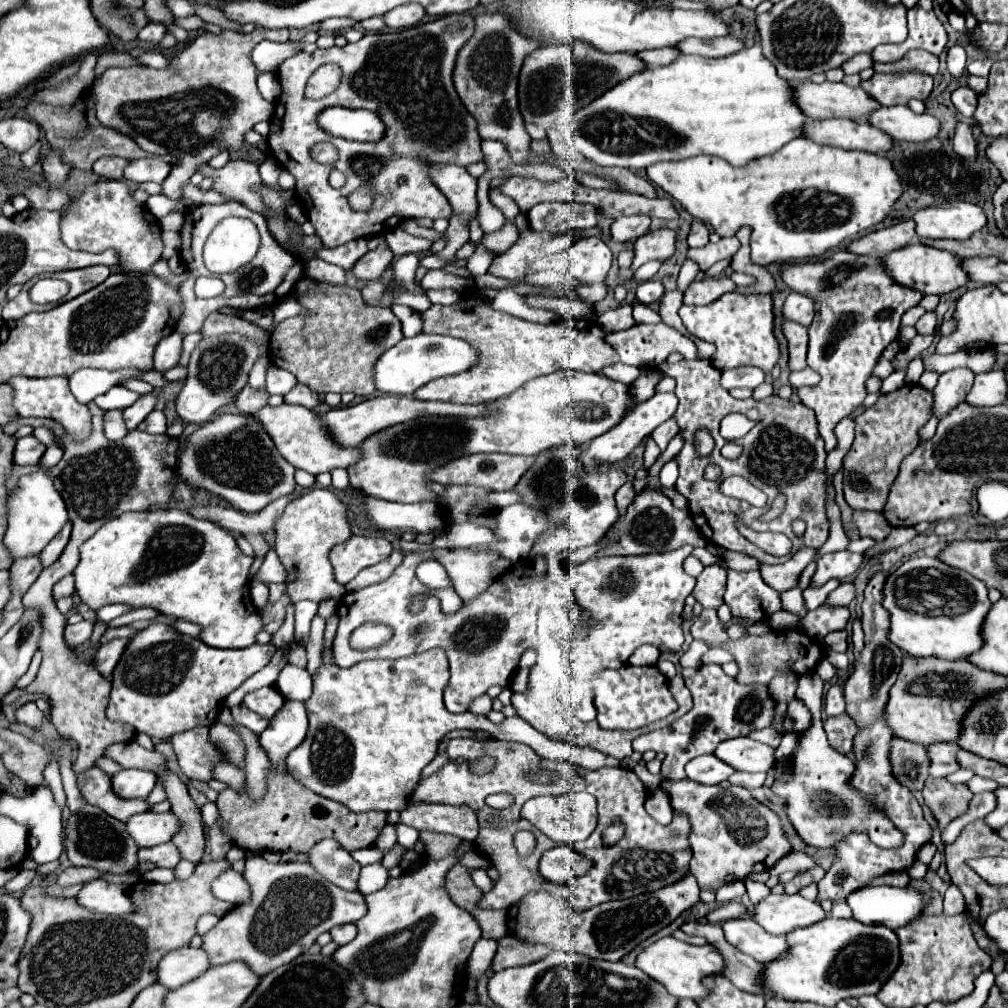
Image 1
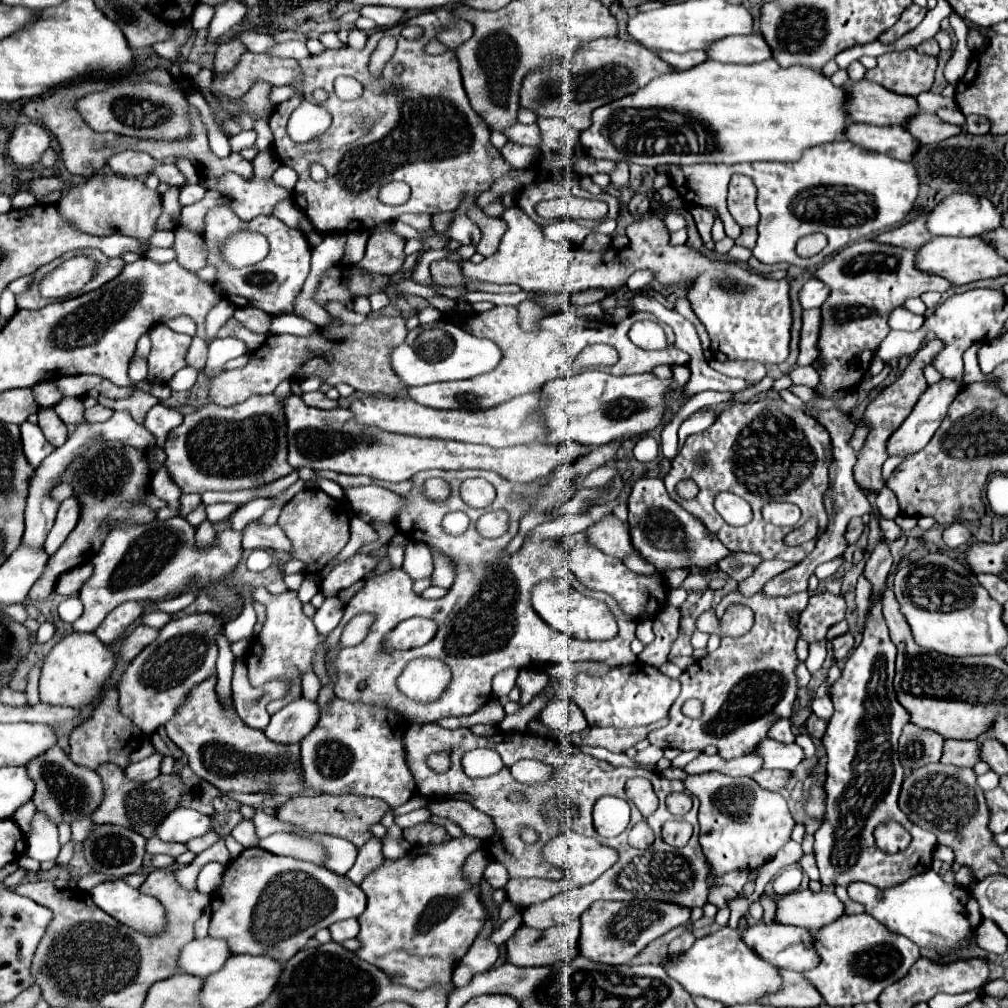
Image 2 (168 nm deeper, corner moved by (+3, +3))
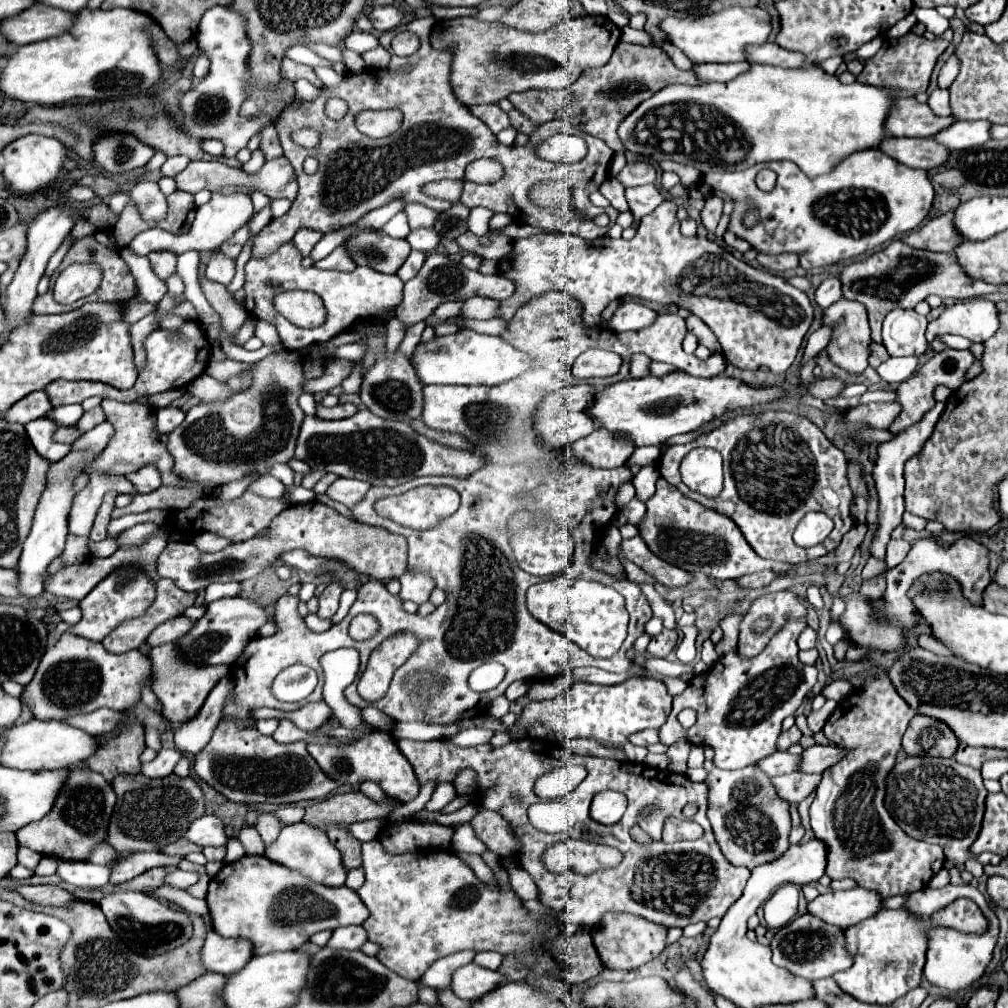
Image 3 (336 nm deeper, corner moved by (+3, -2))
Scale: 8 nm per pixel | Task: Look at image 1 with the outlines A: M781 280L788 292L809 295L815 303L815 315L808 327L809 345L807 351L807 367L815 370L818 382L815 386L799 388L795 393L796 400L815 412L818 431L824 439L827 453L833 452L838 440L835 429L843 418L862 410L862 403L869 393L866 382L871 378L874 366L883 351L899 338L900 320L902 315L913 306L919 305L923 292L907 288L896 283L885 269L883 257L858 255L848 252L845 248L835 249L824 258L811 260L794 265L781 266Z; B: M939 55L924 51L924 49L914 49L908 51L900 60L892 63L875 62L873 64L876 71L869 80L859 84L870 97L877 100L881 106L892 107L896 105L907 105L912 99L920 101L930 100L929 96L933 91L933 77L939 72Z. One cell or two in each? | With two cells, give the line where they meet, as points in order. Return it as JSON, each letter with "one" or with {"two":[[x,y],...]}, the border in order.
{"A":"one","B":{"two":[[876,72],[915,69],[932,77]]}}

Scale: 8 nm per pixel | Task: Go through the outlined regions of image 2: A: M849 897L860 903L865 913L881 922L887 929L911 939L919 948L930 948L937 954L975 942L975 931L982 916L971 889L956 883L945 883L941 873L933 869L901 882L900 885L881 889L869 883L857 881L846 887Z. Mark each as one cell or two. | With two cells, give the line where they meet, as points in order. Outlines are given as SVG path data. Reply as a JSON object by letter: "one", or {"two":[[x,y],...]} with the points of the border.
{"A":"one"}

